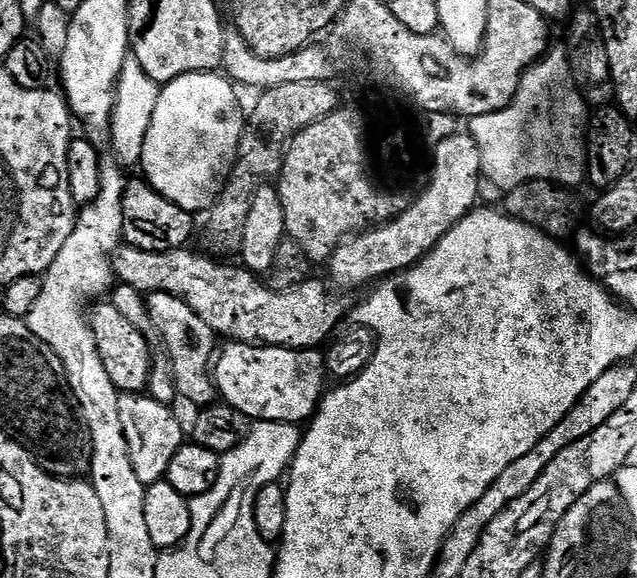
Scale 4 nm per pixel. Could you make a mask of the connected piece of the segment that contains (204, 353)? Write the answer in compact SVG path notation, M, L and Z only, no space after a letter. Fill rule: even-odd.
M154 292L147 295L148 312L150 320L154 324L158 338L164 341L168 349L168 362L172 365L172 378L176 381L176 390L188 402L193 402L196 408L211 406L217 401L216 383L214 381L214 359L218 354L218 336L178 296L170 296L170 292Z

